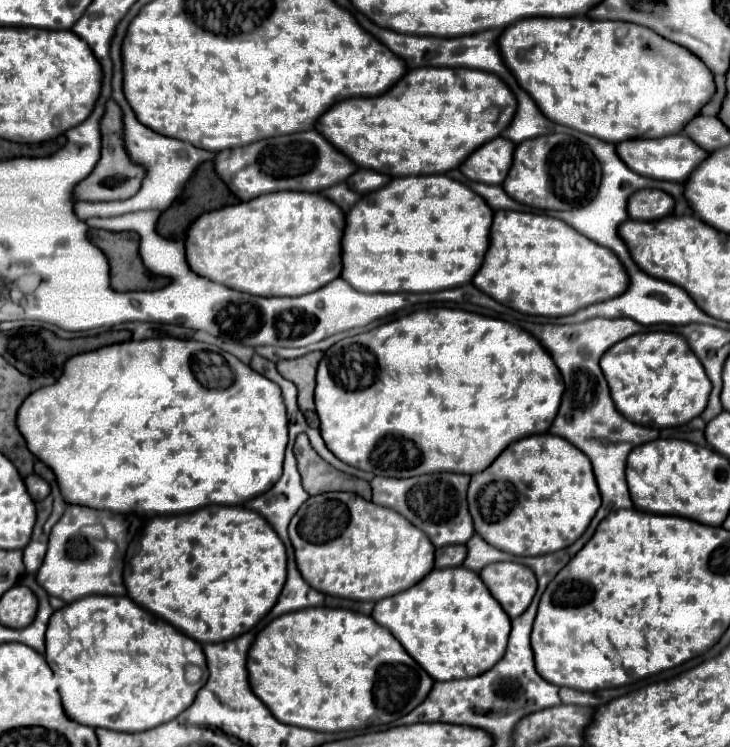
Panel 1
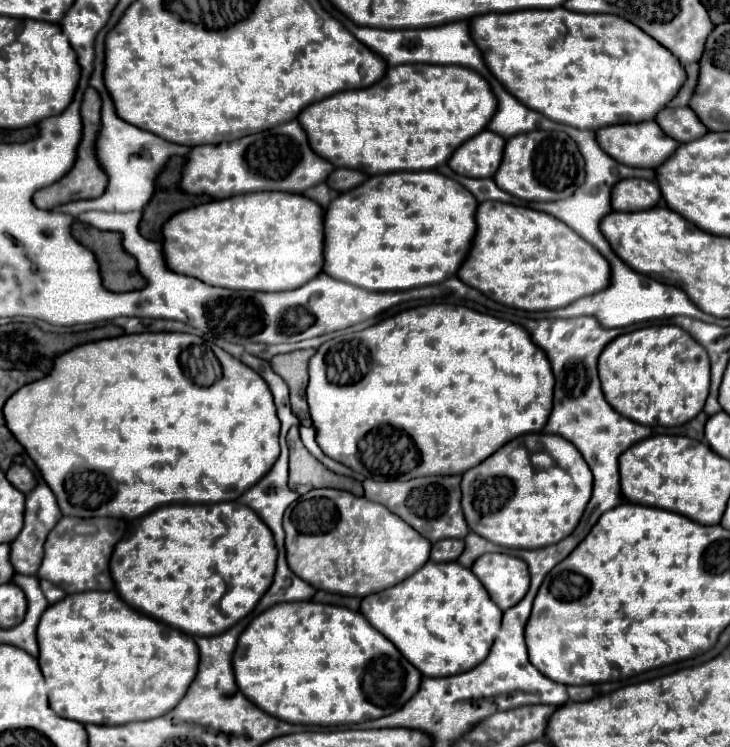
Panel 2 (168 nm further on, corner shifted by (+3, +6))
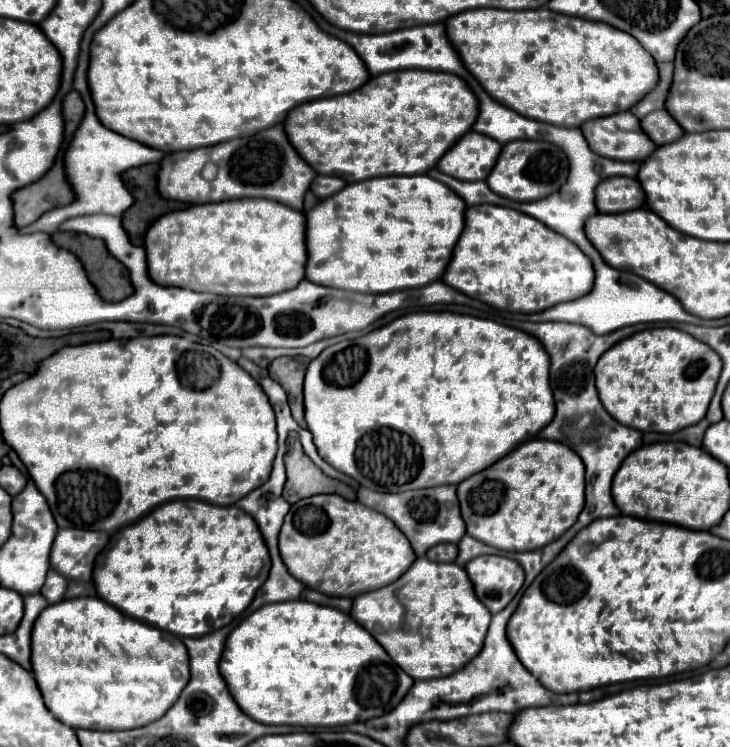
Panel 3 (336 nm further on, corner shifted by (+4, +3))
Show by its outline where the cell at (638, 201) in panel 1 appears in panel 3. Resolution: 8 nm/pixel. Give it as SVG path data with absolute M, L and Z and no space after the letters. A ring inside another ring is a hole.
M611 177L601 181L597 187L597 211L599 213L619 213L631 211L645 205L645 193L637 179L631 177Z

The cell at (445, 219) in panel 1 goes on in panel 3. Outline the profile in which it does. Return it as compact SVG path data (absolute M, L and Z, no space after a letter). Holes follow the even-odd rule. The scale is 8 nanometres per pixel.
M375 177L359 183L349 183L343 191L321 199L307 217L307 271L305 277L313 283L339 287L347 291L399 291L419 289L443 277L451 261L455 243L463 231L463 215L467 205L447 185L427 177Z

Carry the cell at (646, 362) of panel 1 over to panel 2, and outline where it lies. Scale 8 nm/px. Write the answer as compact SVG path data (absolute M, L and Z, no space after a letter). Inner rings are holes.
M674 324L646 326L608 342L598 358L608 404L644 426L680 426L702 412L710 388L710 358L686 330Z

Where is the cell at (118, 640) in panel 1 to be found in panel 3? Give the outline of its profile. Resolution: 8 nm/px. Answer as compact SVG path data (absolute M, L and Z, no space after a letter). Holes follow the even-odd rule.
M97 595L63 599L49 605L37 617L31 641L31 667L45 707L55 719L73 729L121 731L153 723L167 713L189 681L187 647L177 635L127 617Z

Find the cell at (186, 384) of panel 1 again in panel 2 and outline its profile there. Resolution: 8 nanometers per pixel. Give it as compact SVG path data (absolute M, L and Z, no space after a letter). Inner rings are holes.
M142 332L142 334L124 334L118 338L106 338L98 342L88 342L76 346L60 356L56 356L54 366L48 376L30 382L16 390L4 404L6 426L12 436L24 446L26 454L38 466L44 482L50 486L54 496L58 498L58 506L62 516L74 518L122 518L134 520L140 518L164 504L188 502L188 504L210 504L210 502L230 502L238 500L248 488L252 488L276 462L280 454L278 432L280 420L276 416L276 406L272 404L272 392L268 392L268 384L264 384L262 376L252 372L238 358L230 356L222 348L212 342L202 340L194 334L182 332Z

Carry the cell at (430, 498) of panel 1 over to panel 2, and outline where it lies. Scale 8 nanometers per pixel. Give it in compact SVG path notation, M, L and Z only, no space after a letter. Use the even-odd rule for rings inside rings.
M424 476L408 482L364 480L364 498L384 504L392 514L400 516L430 542L442 538L464 538L468 534L468 524L460 508L460 480L462 476Z

